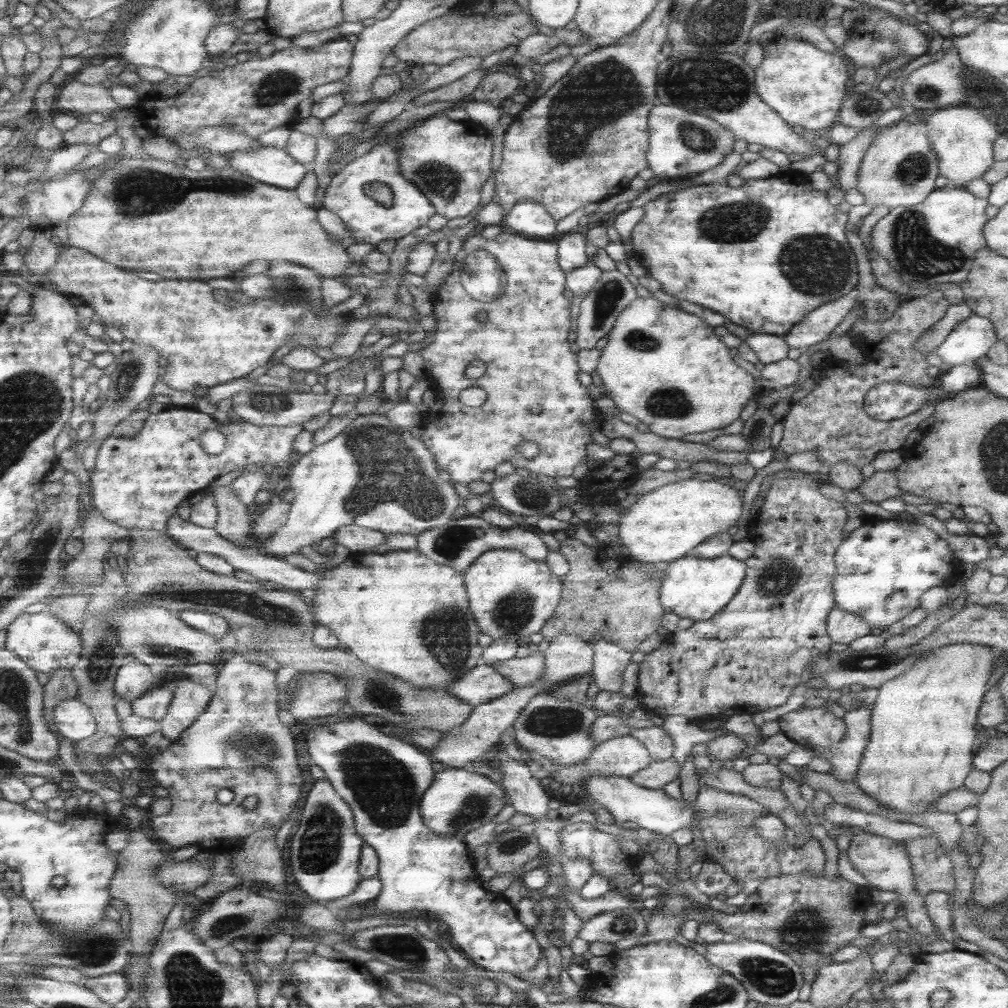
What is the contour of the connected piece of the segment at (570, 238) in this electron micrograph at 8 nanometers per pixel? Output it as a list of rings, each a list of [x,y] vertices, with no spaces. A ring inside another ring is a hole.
[[[567,233],[557,242],[557,261],[560,268],[570,272],[589,262],[586,255],[587,236],[582,233]]]

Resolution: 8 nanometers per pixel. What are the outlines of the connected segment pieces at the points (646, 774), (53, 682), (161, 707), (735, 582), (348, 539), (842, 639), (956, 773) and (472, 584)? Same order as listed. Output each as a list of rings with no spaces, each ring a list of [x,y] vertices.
[[[673,757],[662,761],[653,760],[646,768],[632,774],[629,779],[642,788],[662,789],[666,783],[678,777],[681,767]]]
[[[57,670],[45,685],[45,691],[47,696],[45,702],[47,720],[51,725],[51,729],[59,736],[59,739],[64,740],[65,736],[60,732],[59,726],[55,721],[55,714],[60,704],[79,696],[79,684],[74,678],[73,670]]]
[[[172,682],[166,687],[158,686],[145,693],[144,696],[132,702],[133,714],[142,718],[151,718],[157,721],[164,720],[167,715],[175,694],[178,690],[178,683]]]
[[[728,554],[712,560],[685,555],[670,563],[664,571],[659,588],[661,605],[665,612],[672,612],[680,618],[690,618],[693,621],[711,619],[736,595],[746,575],[746,569],[746,564]]]
[[[352,525],[336,532],[334,536],[337,544],[346,546],[346,550],[352,554],[358,552],[381,552],[386,550],[386,534],[359,525]]]
[[[834,607],[827,616],[827,635],[832,643],[850,645],[857,638],[870,635],[871,626],[857,614]]]
[[[950,644],[950,646],[942,646],[938,649],[934,649],[932,654],[928,654],[926,658],[922,658],[920,662],[914,663],[908,670],[905,670],[901,675],[887,680],[884,684],[880,685],[876,700],[871,708],[871,729],[869,734],[869,741],[863,752],[863,758],[861,758],[857,777],[855,782],[864,792],[868,794],[872,800],[878,801],[885,807],[894,809],[899,813],[905,815],[922,814],[926,811],[932,810],[931,806],[933,802],[938,800],[940,796],[944,796],[946,792],[952,792],[963,786],[964,779],[968,776],[968,773],[973,769],[973,758],[976,753],[978,741],[976,740],[976,725],[978,718],[978,711],[983,703],[984,695],[987,691],[987,684],[991,679],[991,674],[999,665],[996,660],[996,654],[994,654],[993,647],[986,647],[980,644]]]
[[[490,550],[476,558],[476,563],[466,571],[469,598],[472,600],[472,612],[480,632],[493,640],[516,637],[519,644],[524,644],[531,635],[540,632],[546,621],[555,612],[562,598],[562,579],[555,576],[544,561],[532,561],[518,551]]]

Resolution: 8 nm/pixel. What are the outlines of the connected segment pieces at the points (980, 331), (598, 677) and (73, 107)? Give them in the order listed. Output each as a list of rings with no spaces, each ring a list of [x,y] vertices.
[[[973,315],[960,323],[935,350],[950,366],[977,362],[997,341],[994,325],[986,318]]]
[[[596,637],[593,641],[593,669],[590,672],[593,690],[620,692],[623,671],[633,654],[602,637]]]
[[[77,80],[62,87],[56,110],[70,114],[91,115],[94,113],[104,116],[114,115],[121,111],[120,104],[115,102],[113,92],[105,84],[83,84]]]

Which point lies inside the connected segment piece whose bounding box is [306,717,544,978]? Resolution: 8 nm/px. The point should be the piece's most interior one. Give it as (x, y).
(385, 777)

